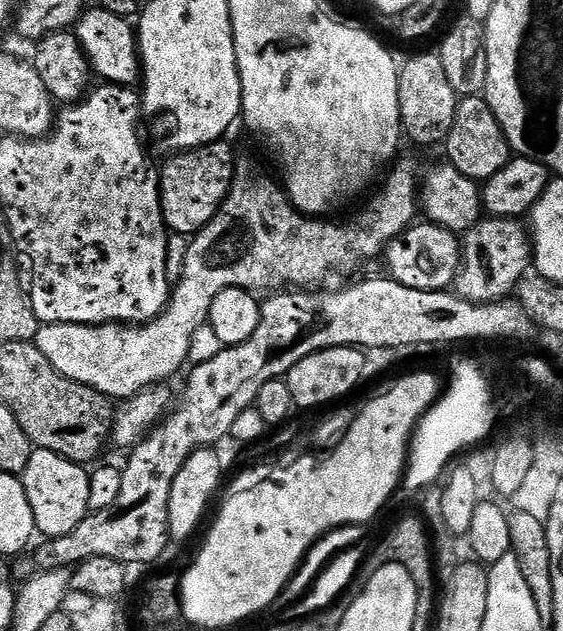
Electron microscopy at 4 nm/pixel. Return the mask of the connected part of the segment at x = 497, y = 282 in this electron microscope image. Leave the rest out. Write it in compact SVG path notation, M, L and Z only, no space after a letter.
M482 217L471 230L464 232L456 294L472 303L500 303L516 292L535 263L530 228L521 223L524 222L520 218Z

